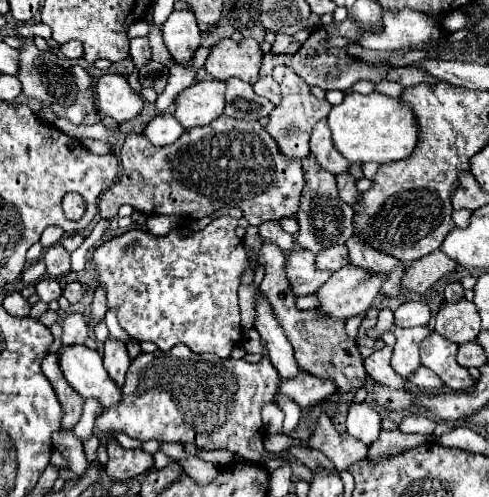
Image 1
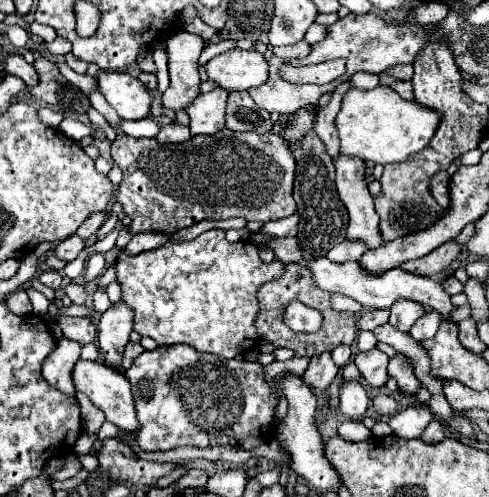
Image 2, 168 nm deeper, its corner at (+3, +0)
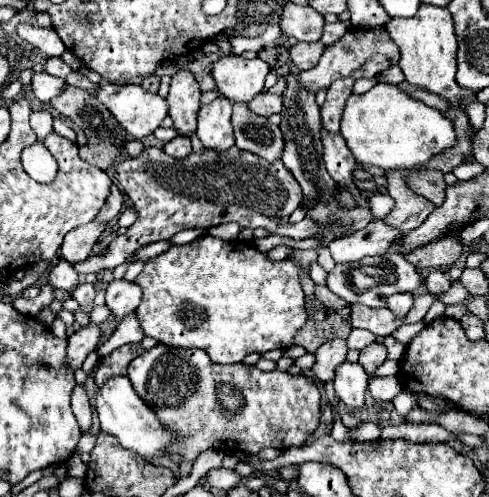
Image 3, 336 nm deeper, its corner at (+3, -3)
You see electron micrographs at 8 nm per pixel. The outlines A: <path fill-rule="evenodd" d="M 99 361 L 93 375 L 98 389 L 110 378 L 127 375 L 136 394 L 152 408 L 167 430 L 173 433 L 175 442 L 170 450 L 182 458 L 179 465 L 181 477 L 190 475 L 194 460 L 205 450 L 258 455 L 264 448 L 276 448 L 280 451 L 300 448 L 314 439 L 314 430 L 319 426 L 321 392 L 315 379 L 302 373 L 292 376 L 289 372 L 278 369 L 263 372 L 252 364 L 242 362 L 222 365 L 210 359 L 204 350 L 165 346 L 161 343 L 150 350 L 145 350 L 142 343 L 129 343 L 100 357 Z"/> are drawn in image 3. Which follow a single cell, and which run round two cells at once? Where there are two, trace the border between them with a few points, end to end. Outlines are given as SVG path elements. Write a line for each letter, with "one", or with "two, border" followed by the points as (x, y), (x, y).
A: two, border (145, 350), (127, 366), (127, 374)

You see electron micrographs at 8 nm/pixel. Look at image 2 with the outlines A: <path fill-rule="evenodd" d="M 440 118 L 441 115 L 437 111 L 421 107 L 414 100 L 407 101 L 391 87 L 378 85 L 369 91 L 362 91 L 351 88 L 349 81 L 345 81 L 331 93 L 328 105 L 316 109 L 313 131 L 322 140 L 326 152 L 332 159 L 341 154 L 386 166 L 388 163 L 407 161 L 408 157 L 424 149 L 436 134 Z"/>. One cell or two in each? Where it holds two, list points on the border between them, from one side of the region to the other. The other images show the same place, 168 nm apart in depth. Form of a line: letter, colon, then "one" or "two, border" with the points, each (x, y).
A: two, border (350, 87), (343, 95), (340, 101), (340, 108), (334, 117), (340, 153)

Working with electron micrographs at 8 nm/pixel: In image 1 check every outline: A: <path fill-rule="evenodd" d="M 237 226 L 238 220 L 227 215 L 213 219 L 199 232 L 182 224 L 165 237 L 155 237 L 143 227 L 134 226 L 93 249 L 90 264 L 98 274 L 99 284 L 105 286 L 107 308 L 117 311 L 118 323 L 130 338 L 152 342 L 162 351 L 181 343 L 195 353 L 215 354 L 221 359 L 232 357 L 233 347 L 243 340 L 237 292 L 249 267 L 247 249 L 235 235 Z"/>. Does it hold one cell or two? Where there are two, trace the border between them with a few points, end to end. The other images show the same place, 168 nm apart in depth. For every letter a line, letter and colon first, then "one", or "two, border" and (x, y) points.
A: one

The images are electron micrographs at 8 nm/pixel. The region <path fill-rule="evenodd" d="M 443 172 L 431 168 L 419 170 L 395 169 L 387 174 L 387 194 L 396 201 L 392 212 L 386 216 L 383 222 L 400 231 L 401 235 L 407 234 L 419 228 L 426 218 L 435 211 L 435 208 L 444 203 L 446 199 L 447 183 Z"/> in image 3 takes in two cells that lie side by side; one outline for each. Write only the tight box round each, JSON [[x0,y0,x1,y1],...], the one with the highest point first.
[[405,168,447,207],[383,169,437,235]]

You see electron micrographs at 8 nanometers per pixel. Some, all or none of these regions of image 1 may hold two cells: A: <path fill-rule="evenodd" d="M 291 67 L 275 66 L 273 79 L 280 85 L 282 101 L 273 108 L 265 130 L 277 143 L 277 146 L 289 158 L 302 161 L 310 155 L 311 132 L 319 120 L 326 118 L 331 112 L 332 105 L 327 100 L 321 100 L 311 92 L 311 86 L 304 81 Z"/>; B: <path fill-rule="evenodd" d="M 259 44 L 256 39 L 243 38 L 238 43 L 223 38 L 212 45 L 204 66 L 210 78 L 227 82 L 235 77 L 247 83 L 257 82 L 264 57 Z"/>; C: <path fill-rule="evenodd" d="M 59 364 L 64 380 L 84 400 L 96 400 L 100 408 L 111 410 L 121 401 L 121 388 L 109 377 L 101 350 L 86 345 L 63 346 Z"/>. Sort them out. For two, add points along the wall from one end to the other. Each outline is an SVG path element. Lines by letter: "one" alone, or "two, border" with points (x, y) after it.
A: one
B: one
C: one

